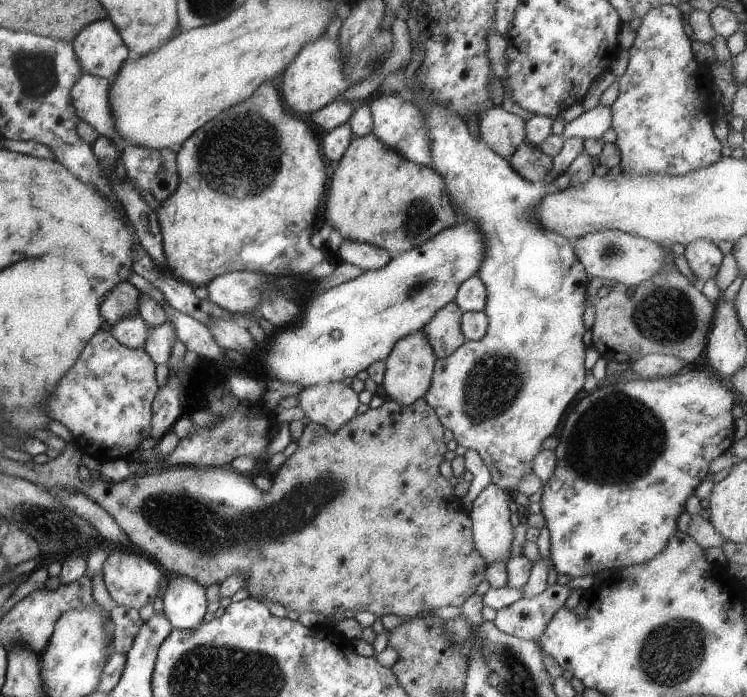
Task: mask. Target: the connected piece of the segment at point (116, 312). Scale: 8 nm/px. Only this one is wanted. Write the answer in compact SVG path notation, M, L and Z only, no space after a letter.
M129 281L115 284L100 300L99 314L102 320L113 326L119 318L137 313L139 291Z

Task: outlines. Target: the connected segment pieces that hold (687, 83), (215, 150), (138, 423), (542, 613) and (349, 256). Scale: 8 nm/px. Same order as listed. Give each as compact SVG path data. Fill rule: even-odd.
M661 5L651 8L645 16L641 19L641 23L635 32L635 38L628 48L628 62L626 64L625 72L616 79L618 83L618 95L615 98L613 104L610 104L611 108L611 128L615 131L616 140L614 142L619 150L619 168L620 172L625 174L667 174L667 176L679 176L681 174L687 174L693 170L699 170L699 168L709 166L714 162L717 162L721 158L721 144L719 140L715 138L711 131L712 123L717 110L719 102L713 98L714 84L712 81L712 74L710 68L699 60L695 60L695 54L691 50L691 41L689 40L688 29L686 28L684 16L676 6L673 5Z
M263 82L253 90L253 94L239 102L235 106L230 106L222 110L208 120L203 126L197 128L181 142L180 146L175 149L175 162L178 174L177 188L167 196L161 206L156 208L160 233L163 241L163 260L165 261L166 271L183 282L195 284L195 286L205 286L207 282L211 282L215 276L222 275L226 269L233 271L249 271L259 272L270 276L283 276L289 278L291 276L301 276L308 278L308 274L315 264L319 264L323 258L323 252L319 248L315 248L309 242L309 236L313 233L311 226L317 224L315 216L317 216L317 206L321 202L321 194L323 194L323 186L325 186L325 166L323 158L321 158L321 134L308 126L305 120L297 120L293 114L287 112L287 108L283 106L283 99L280 97L280 91L269 82Z
M99 329L79 352L75 364L63 374L63 378L39 406L43 406L43 414L47 414L47 418L61 422L69 430L80 454L87 454L99 462L125 459L139 450L141 442L151 434L151 401L157 392L154 369L154 362L142 348L129 350L121 346L109 331Z
M554 584L530 598L520 597L496 611L492 620L502 633L525 640L538 640L551 616L565 604L573 588Z
M343 238L339 250L341 250L341 262L357 266L363 271L379 270L390 259L387 250L373 246L373 244L367 244L367 242L357 242L357 240Z

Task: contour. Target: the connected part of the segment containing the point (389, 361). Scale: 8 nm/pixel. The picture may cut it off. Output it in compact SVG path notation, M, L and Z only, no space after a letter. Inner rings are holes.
M423 329L395 342L393 350L385 360L384 376L381 382L389 399L399 402L401 406L409 406L417 402L419 398L423 398L429 388L435 360L435 353L429 346L427 338L424 337Z

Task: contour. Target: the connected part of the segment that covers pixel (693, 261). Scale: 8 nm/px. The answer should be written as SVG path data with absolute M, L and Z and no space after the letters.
M708 240L689 242L682 254L685 257L689 270L700 282L699 284L715 276L719 264L721 264L721 258L723 258L717 244Z

